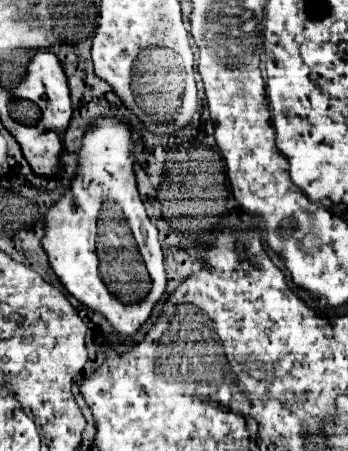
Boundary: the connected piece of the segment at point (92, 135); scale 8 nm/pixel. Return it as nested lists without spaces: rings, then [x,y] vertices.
[[[115,118],[97,120],[83,138],[79,170],[73,188],[45,214],[45,236],[41,240],[53,272],[59,276],[65,290],[83,306],[105,316],[119,338],[133,338],[149,320],[153,306],[163,298],[167,274],[163,266],[163,250],[157,238],[157,228],[149,220],[139,198],[133,174],[133,142],[129,126]]]

